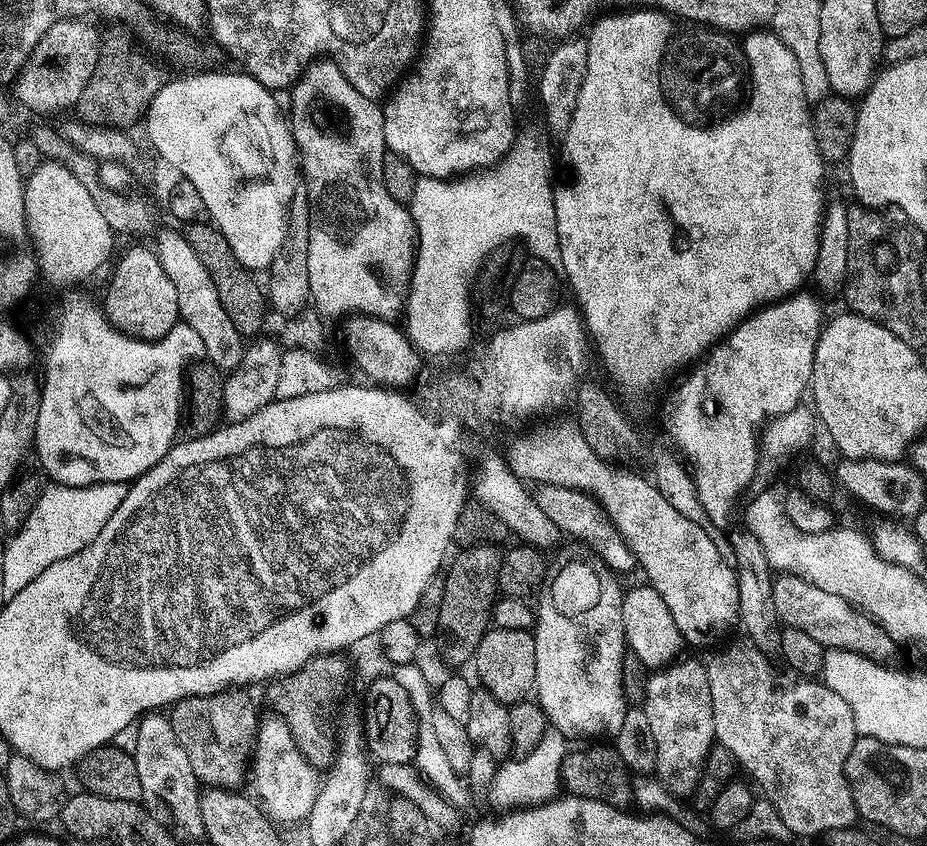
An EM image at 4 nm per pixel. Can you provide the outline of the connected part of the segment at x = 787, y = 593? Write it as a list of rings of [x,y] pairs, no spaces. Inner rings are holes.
[[[781,573],[773,579],[772,602],[777,621],[787,628],[805,631],[826,650],[858,652],[878,656],[884,648],[886,634],[871,617],[855,609],[845,599],[827,593],[797,575]]]

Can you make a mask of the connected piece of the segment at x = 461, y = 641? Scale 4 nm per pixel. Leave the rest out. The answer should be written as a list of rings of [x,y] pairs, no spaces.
[[[480,544],[475,548],[466,548],[457,551],[456,561],[452,565],[447,565],[444,576],[444,589],[440,592],[440,613],[436,620],[440,623],[440,652],[444,655],[444,660],[448,664],[453,664],[453,669],[460,670],[463,664],[471,665],[473,663],[478,642],[488,633],[490,627],[490,617],[492,615],[492,606],[498,596],[498,581],[500,579],[500,561],[502,552],[499,547],[488,544]]]

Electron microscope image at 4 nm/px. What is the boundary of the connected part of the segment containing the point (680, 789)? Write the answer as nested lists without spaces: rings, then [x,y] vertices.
[[[682,659],[655,669],[649,675],[642,707],[650,721],[650,734],[654,734],[656,779],[676,797],[688,798],[696,789],[707,754],[716,743],[716,735],[707,667],[696,660]]]

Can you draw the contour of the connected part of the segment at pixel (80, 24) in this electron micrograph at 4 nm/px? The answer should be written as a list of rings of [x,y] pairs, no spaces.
[[[73,18],[70,20],[59,20],[42,34],[38,46],[28,55],[28,63],[24,65],[15,85],[16,92],[20,95],[20,100],[32,112],[54,112],[62,108],[72,109],[79,105],[82,92],[93,77],[94,70],[100,62],[100,45],[102,34],[100,30],[86,18]]]

